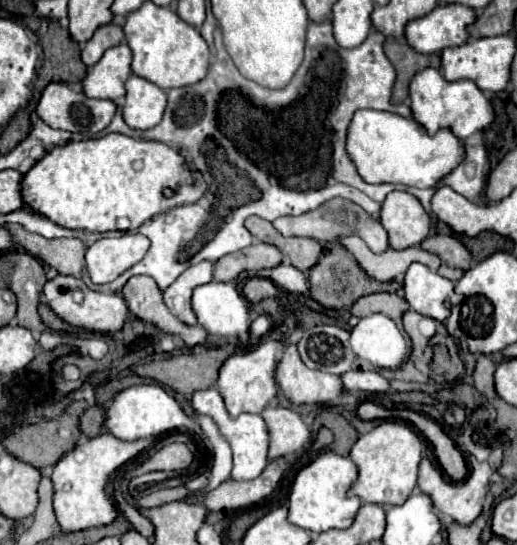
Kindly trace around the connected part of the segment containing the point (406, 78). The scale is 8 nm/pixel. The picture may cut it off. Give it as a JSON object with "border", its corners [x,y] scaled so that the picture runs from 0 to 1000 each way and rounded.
{"border":[[[749,75],[741,83],[749,108],[756,112],[756,119],[768,130],[768,145],[760,156],[760,174],[756,174],[756,189],[779,189],[791,174],[791,149],[807,138],[807,130],[818,130],[826,123],[853,123],[853,108],[845,97],[838,101],[814,101],[807,94],[799,94],[787,79],[768,79],[768,75]]]}

